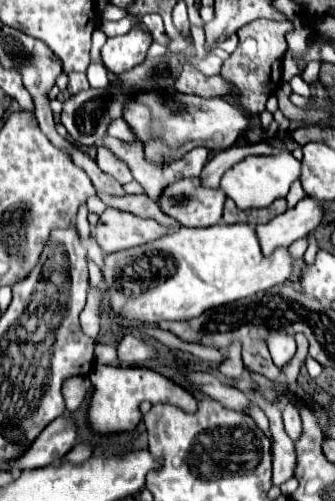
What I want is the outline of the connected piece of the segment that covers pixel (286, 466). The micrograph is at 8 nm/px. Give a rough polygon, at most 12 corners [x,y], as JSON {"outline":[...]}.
{"outline":[[251,397],[269,419],[273,485],[295,475],[295,445],[283,429],[281,409]]}

